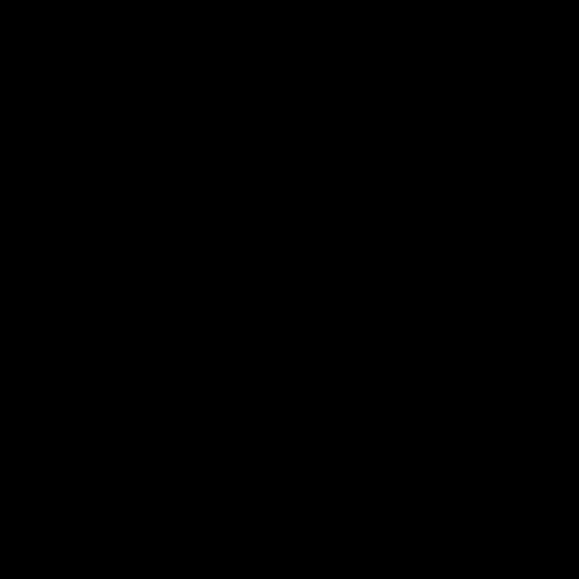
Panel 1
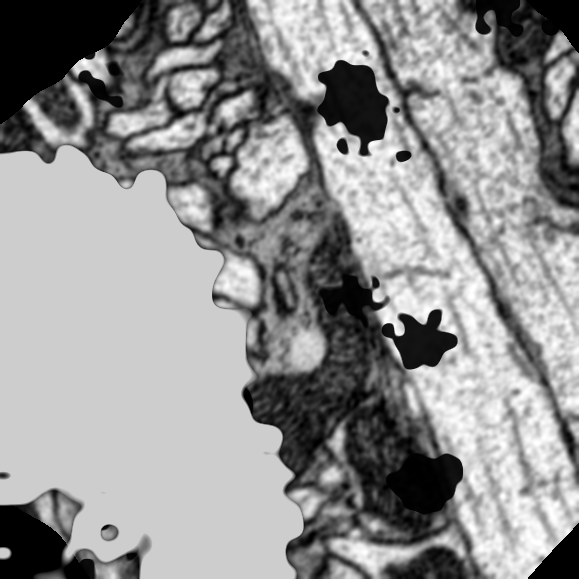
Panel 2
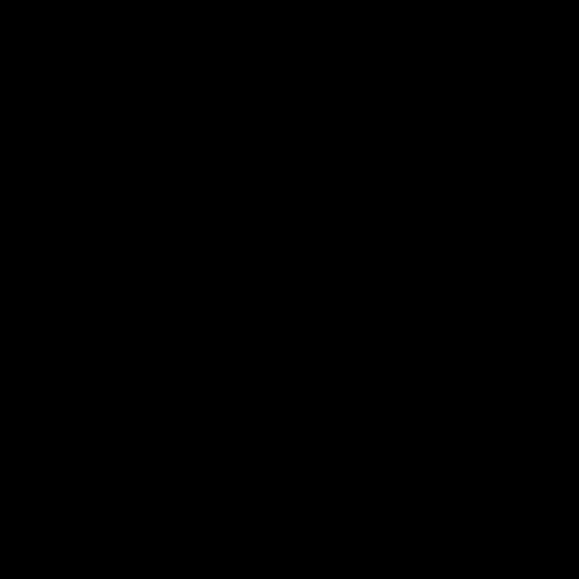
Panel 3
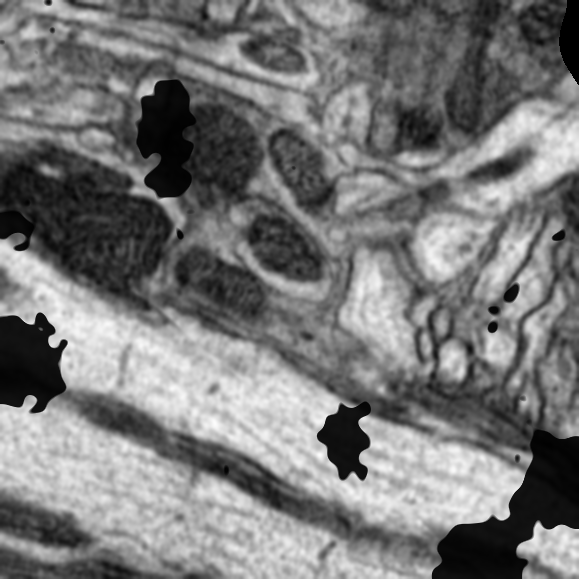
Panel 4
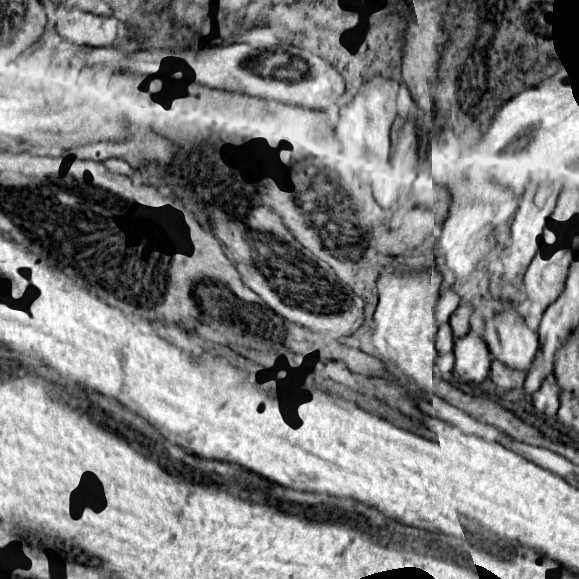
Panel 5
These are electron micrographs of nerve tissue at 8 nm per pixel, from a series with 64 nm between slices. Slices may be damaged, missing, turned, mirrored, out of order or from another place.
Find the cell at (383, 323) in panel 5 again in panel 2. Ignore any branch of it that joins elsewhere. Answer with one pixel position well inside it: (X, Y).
(275, 156)

